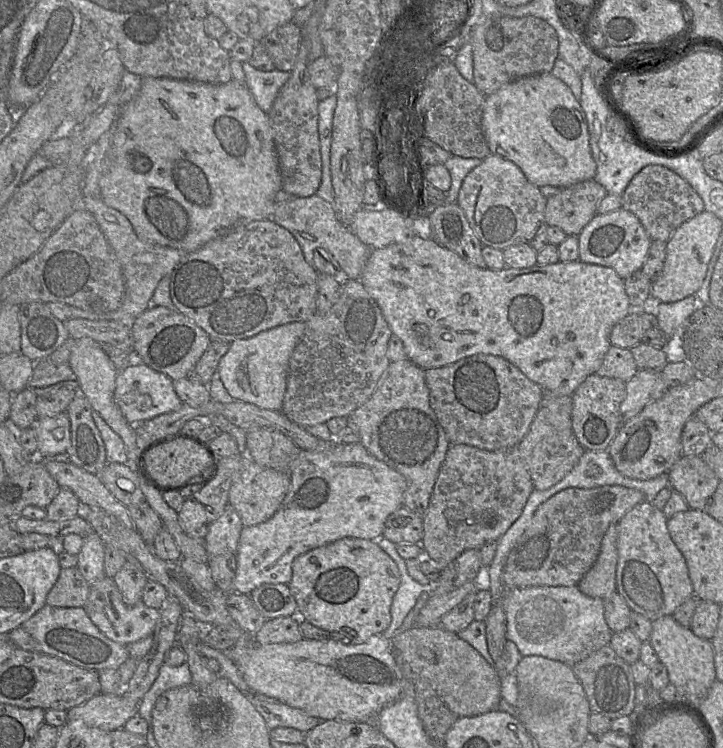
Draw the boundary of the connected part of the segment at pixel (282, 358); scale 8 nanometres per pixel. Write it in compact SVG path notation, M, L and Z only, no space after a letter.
M304 322L287 323L253 337L231 342L229 350L220 359L217 370L217 375L228 393L235 400L280 412L286 393L289 360L304 334L305 327Z

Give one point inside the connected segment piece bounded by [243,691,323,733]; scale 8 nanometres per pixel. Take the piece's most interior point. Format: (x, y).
(276, 714)

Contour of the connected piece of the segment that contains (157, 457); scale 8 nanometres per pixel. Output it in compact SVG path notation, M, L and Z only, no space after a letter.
M174 437L150 449L145 455L149 475L160 485L178 487L209 469L214 458L194 440Z

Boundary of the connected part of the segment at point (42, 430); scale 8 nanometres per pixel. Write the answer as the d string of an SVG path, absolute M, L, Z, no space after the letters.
M66 412L53 417L37 418L32 428L38 443L37 458L64 453L71 443L70 420Z

